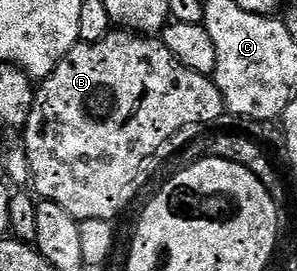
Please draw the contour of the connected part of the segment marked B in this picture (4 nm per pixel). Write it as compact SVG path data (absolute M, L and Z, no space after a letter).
M113 29L108 32L105 39L97 43L78 42L70 49L70 53L66 53L66 57L62 57L62 61L58 61L58 65L49 73L47 79L39 84L36 100L32 102L32 111L28 115L27 123L22 128L22 134L24 134L22 150L26 153L32 174L31 190L40 199L54 201L54 205L66 209L66 213L70 213L70 217L75 219L116 221L116 218L131 205L132 198L139 193L140 187L136 182L139 181L144 166L151 159L160 161L181 150L189 139L199 136L205 129L211 128L208 126L218 122L223 115L226 115L224 98L218 89L215 78L202 73L194 73L194 69L186 69L186 65L182 65L182 61L178 61L178 57L174 57L174 53L170 53L170 49L166 49L166 45L159 38L145 37L123 29Z

